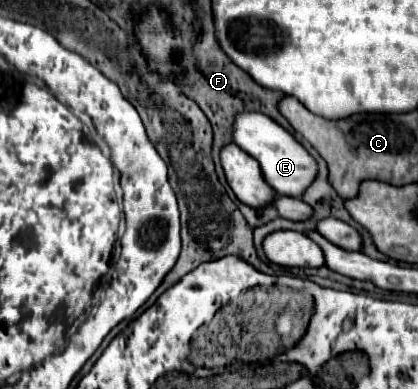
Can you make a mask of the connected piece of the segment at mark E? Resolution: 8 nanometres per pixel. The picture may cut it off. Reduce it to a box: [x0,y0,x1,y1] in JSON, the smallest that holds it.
[232,111,316,197]

